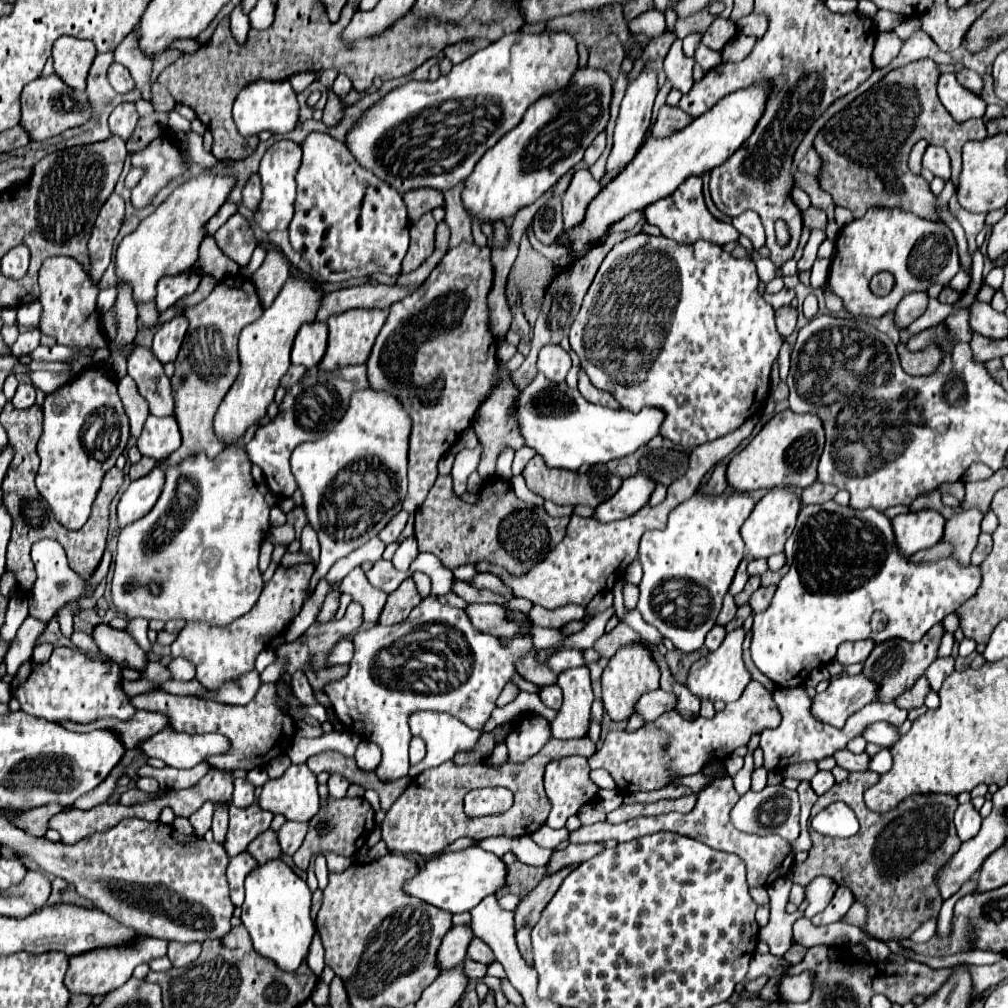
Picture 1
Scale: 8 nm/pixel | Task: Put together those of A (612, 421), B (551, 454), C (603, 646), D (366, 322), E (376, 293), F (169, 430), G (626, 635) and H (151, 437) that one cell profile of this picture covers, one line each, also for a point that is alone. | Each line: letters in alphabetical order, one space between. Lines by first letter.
A B
C G
D
E
F H

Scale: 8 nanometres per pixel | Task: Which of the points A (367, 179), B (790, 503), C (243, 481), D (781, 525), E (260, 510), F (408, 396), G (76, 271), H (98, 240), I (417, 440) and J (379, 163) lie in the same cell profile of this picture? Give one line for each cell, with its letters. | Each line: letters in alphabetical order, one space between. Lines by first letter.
A
B D
C E
F I
G
H
J

